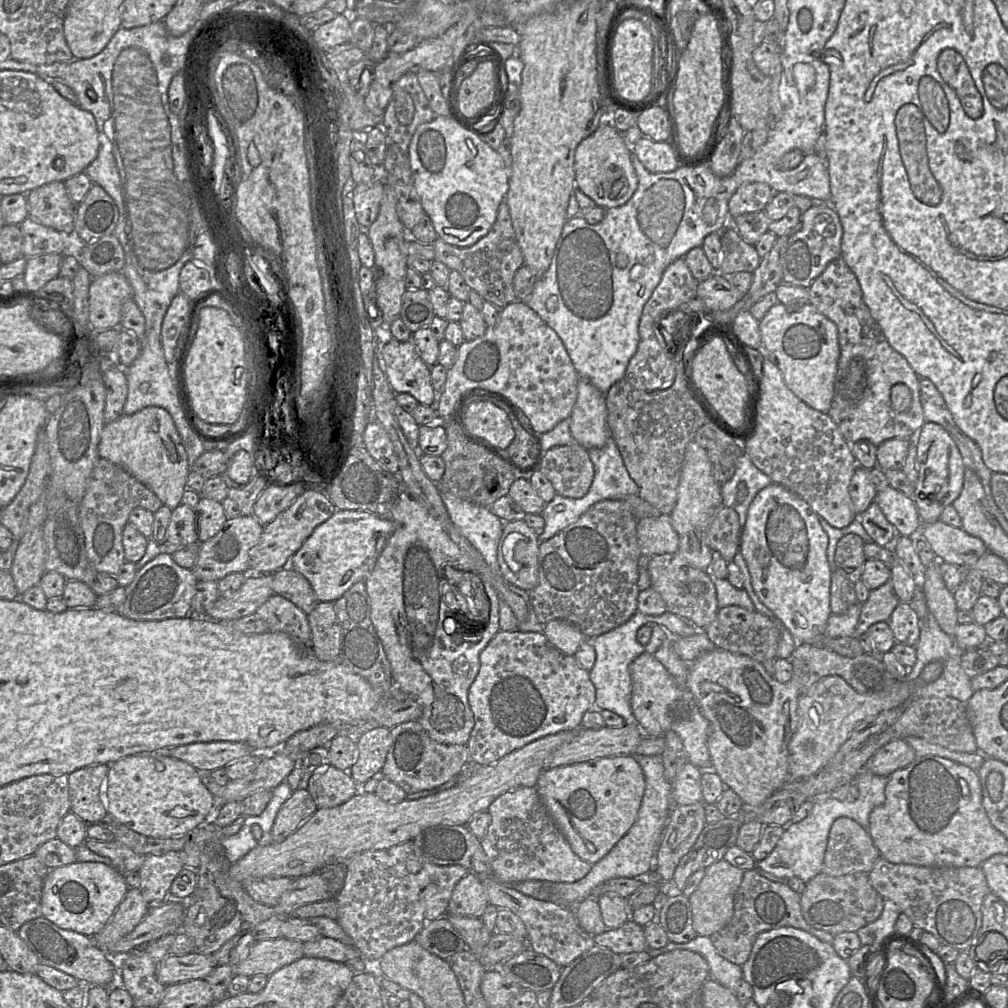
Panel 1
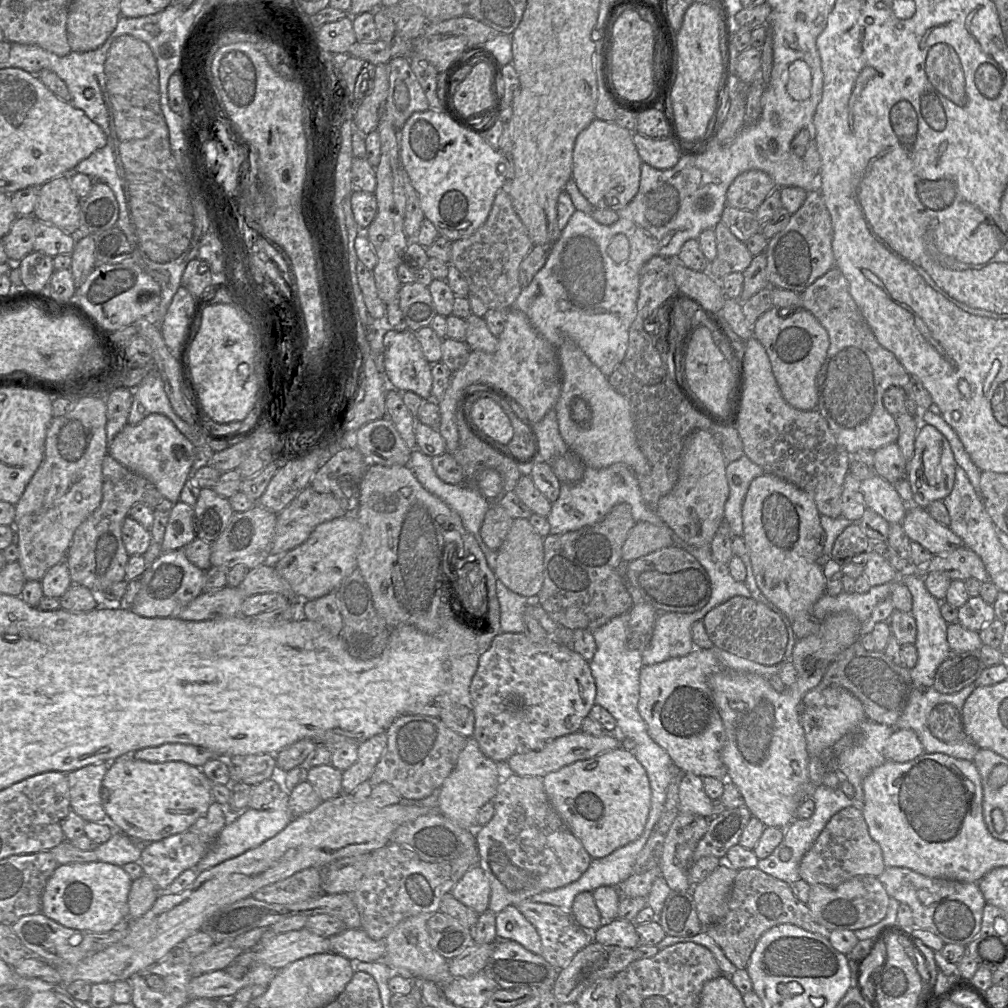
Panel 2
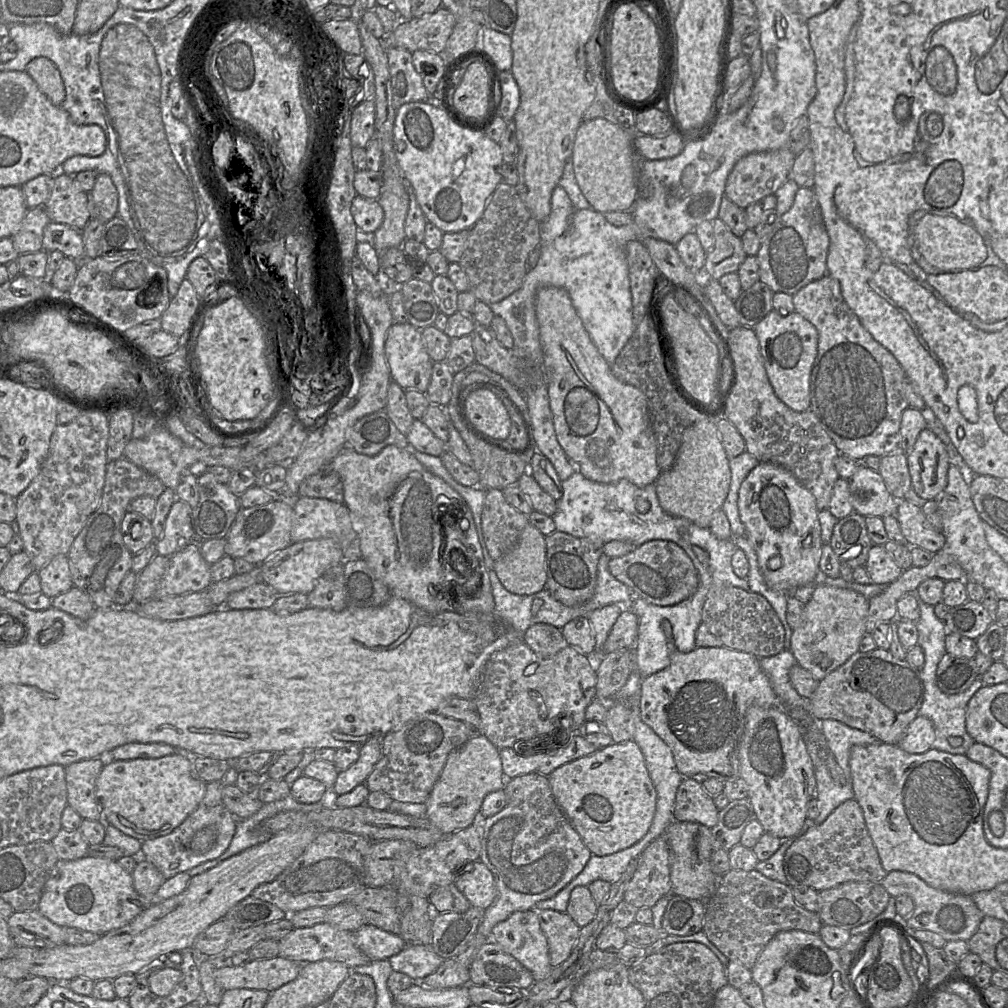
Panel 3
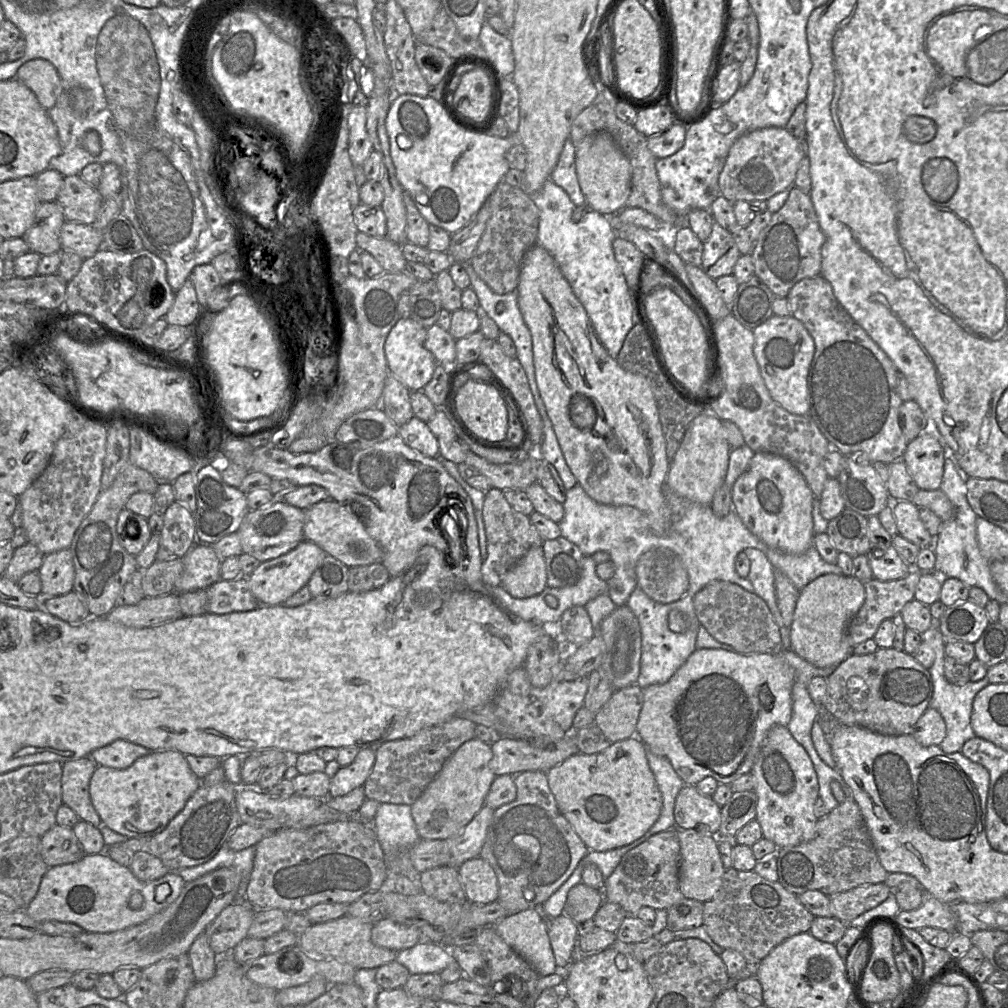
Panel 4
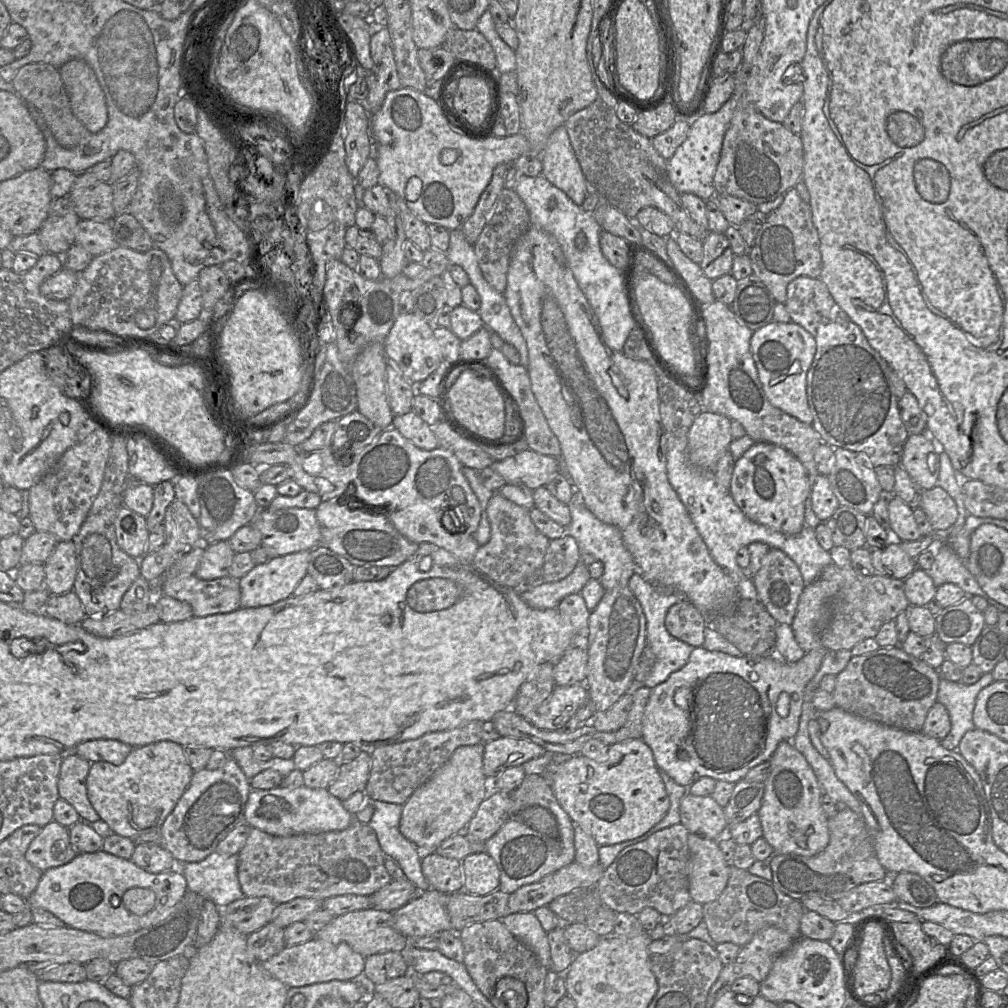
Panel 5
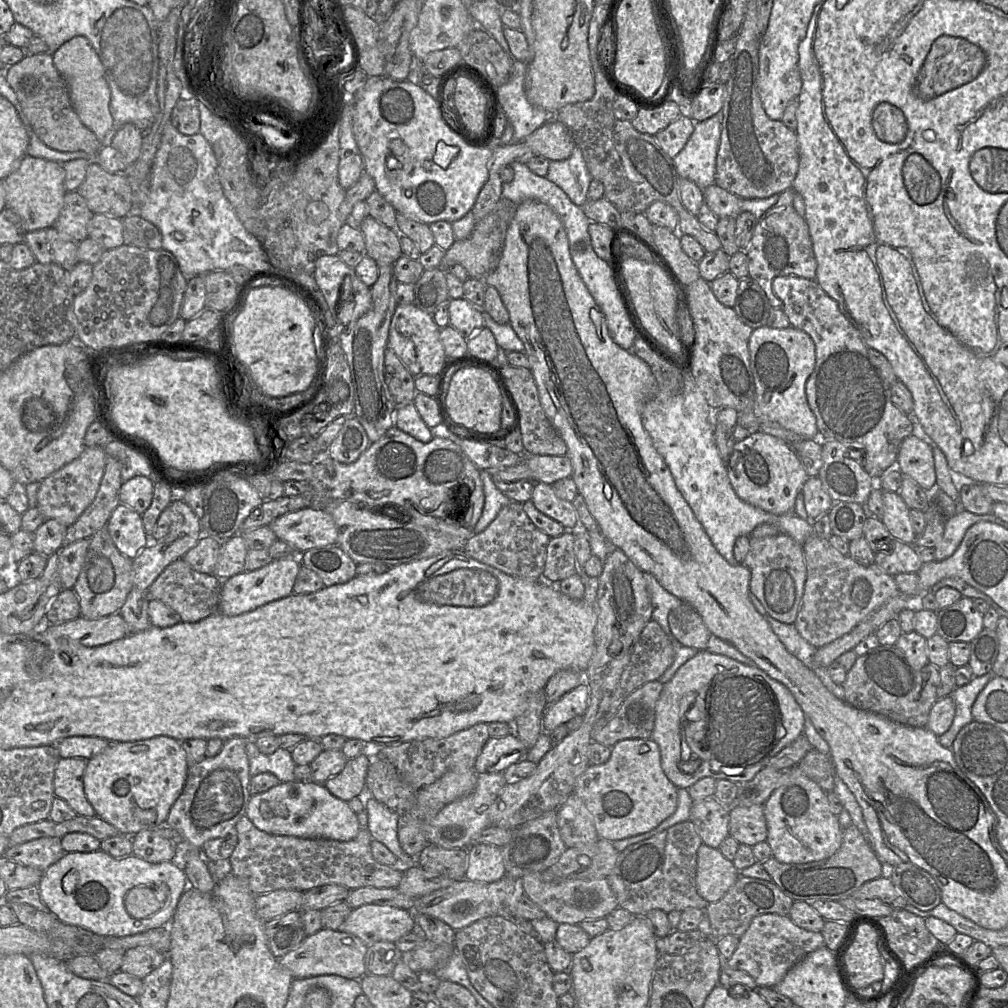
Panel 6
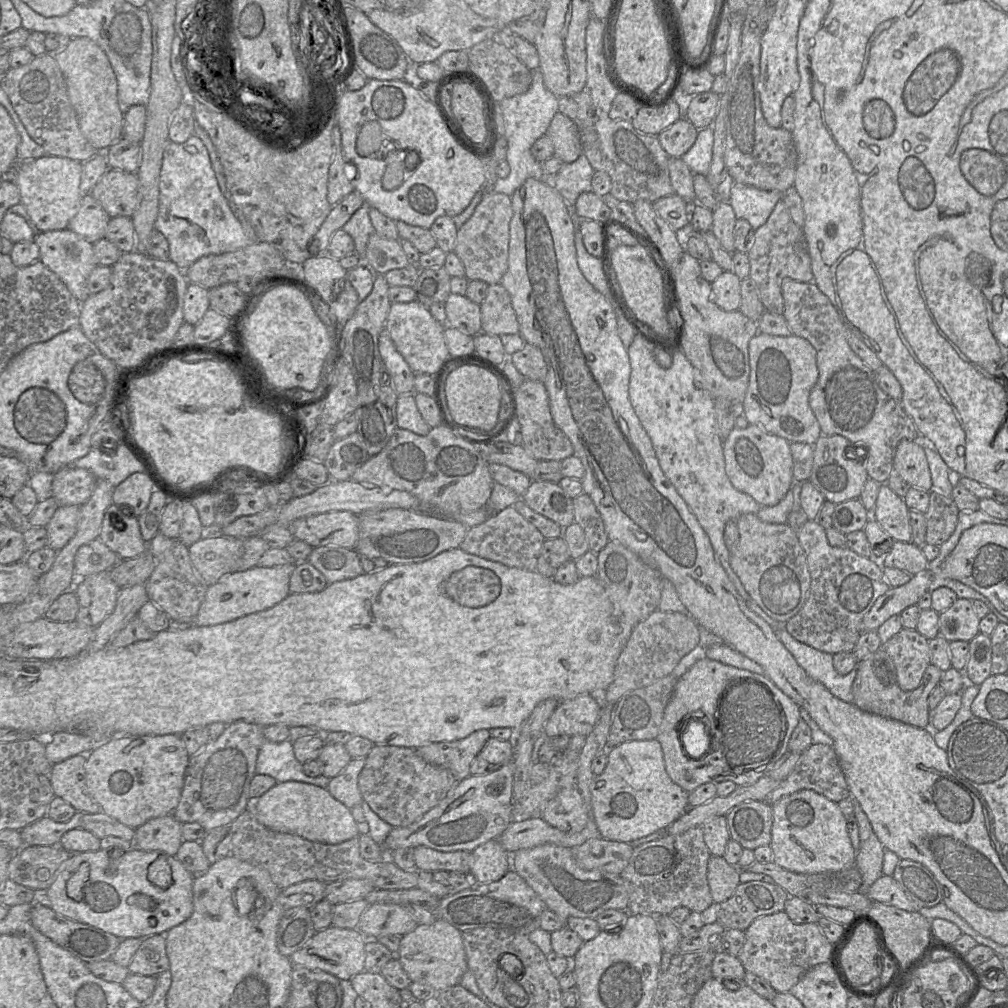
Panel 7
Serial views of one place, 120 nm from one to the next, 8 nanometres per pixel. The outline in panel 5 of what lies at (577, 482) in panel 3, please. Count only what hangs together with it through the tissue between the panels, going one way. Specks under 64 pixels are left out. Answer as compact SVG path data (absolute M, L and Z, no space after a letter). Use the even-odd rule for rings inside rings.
M569 505L572 521L566 527L566 534L577 541L582 553L592 554L604 564L604 572L598 579L605 591L628 586L630 578L639 571L632 555L624 545L621 531L613 525L597 519L585 505Z

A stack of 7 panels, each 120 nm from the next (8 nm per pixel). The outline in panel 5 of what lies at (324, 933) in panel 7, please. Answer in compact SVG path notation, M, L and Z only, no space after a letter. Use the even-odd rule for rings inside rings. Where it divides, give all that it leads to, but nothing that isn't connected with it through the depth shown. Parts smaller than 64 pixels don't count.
M312 938L309 941L285 947L279 954L262 962L263 968L288 988L302 987L332 980L350 981L363 973L365 958L344 942L337 945Z

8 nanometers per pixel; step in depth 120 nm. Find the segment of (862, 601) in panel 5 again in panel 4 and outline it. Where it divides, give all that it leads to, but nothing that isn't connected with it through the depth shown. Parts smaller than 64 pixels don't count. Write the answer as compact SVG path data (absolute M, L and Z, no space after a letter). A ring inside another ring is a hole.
M912 568L906 576L898 580L881 581L872 578L864 582L864 603L848 628L850 644L853 648L865 640L872 639L882 621L892 619L901 612L906 603L914 599L915 589L921 574L921 571Z

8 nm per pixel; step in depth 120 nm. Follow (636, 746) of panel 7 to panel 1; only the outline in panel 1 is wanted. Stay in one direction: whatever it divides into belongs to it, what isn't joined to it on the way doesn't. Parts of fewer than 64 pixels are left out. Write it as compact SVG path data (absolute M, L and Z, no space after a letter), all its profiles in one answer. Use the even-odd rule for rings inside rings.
M616 755L545 769L536 787L573 851L595 864L635 823L646 783L634 755Z

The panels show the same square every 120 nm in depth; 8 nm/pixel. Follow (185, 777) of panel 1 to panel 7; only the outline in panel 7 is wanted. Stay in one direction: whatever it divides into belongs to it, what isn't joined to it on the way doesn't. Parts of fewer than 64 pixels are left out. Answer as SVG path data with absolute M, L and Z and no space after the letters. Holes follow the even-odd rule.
M166 734L144 736L112 736L105 739L104 742L97 744L94 749L87 754L85 763L86 788L91 798L100 805L102 810L101 812L104 812L105 814L115 818L119 822L136 830L138 827L142 826L151 819L173 814L181 798L189 759L190 755L187 753L180 735Z

